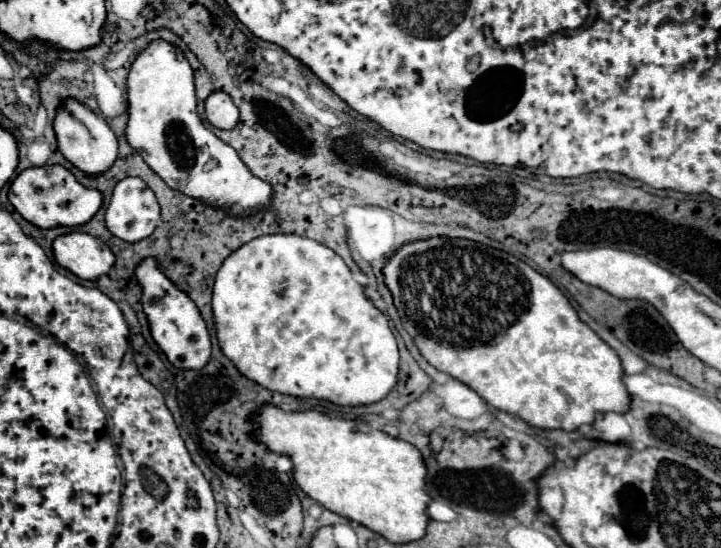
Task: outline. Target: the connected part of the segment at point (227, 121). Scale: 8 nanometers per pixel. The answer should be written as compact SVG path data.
M213 92L205 100L205 112L207 112L209 124L221 130L231 130L239 122L239 110L233 104L231 96L225 92Z

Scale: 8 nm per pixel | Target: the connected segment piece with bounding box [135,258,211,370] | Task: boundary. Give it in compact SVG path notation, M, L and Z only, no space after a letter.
M143 260L135 270L137 280L143 284L143 310L149 318L151 334L159 348L165 352L167 360L177 368L203 368L211 356L211 342L207 326L185 292L179 292L167 276L155 266L155 260Z

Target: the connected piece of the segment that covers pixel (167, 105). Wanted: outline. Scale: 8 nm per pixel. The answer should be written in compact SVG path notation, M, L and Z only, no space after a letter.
M157 40L137 56L127 76L127 102L127 142L167 186L229 216L249 218L273 208L271 182L257 178L229 144L203 126L197 114L193 68L175 46Z

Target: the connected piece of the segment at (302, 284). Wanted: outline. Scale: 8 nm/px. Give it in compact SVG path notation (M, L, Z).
M265 234L265 236L255 238L253 242L243 244L239 250L235 250L217 272L215 286L213 286L213 316L215 316L215 330L217 330L217 338L219 338L219 346L223 354L237 366L237 370L243 376L265 386L267 390L289 394L295 398L319 398L319 400L327 400L339 406L367 406L367 404L381 402L397 384L399 348L397 348L397 340L389 328L387 318L365 296L363 286L353 280L351 270L347 268L343 258L335 254L331 248L311 238L305 238L299 234Z

